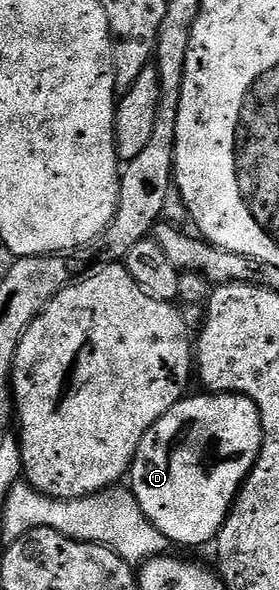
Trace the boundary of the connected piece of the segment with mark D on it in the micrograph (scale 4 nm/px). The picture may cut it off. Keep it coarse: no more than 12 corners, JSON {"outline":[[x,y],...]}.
{"outline":[[245,394],[183,397],[129,489],[171,544],[218,539],[263,447]]}

